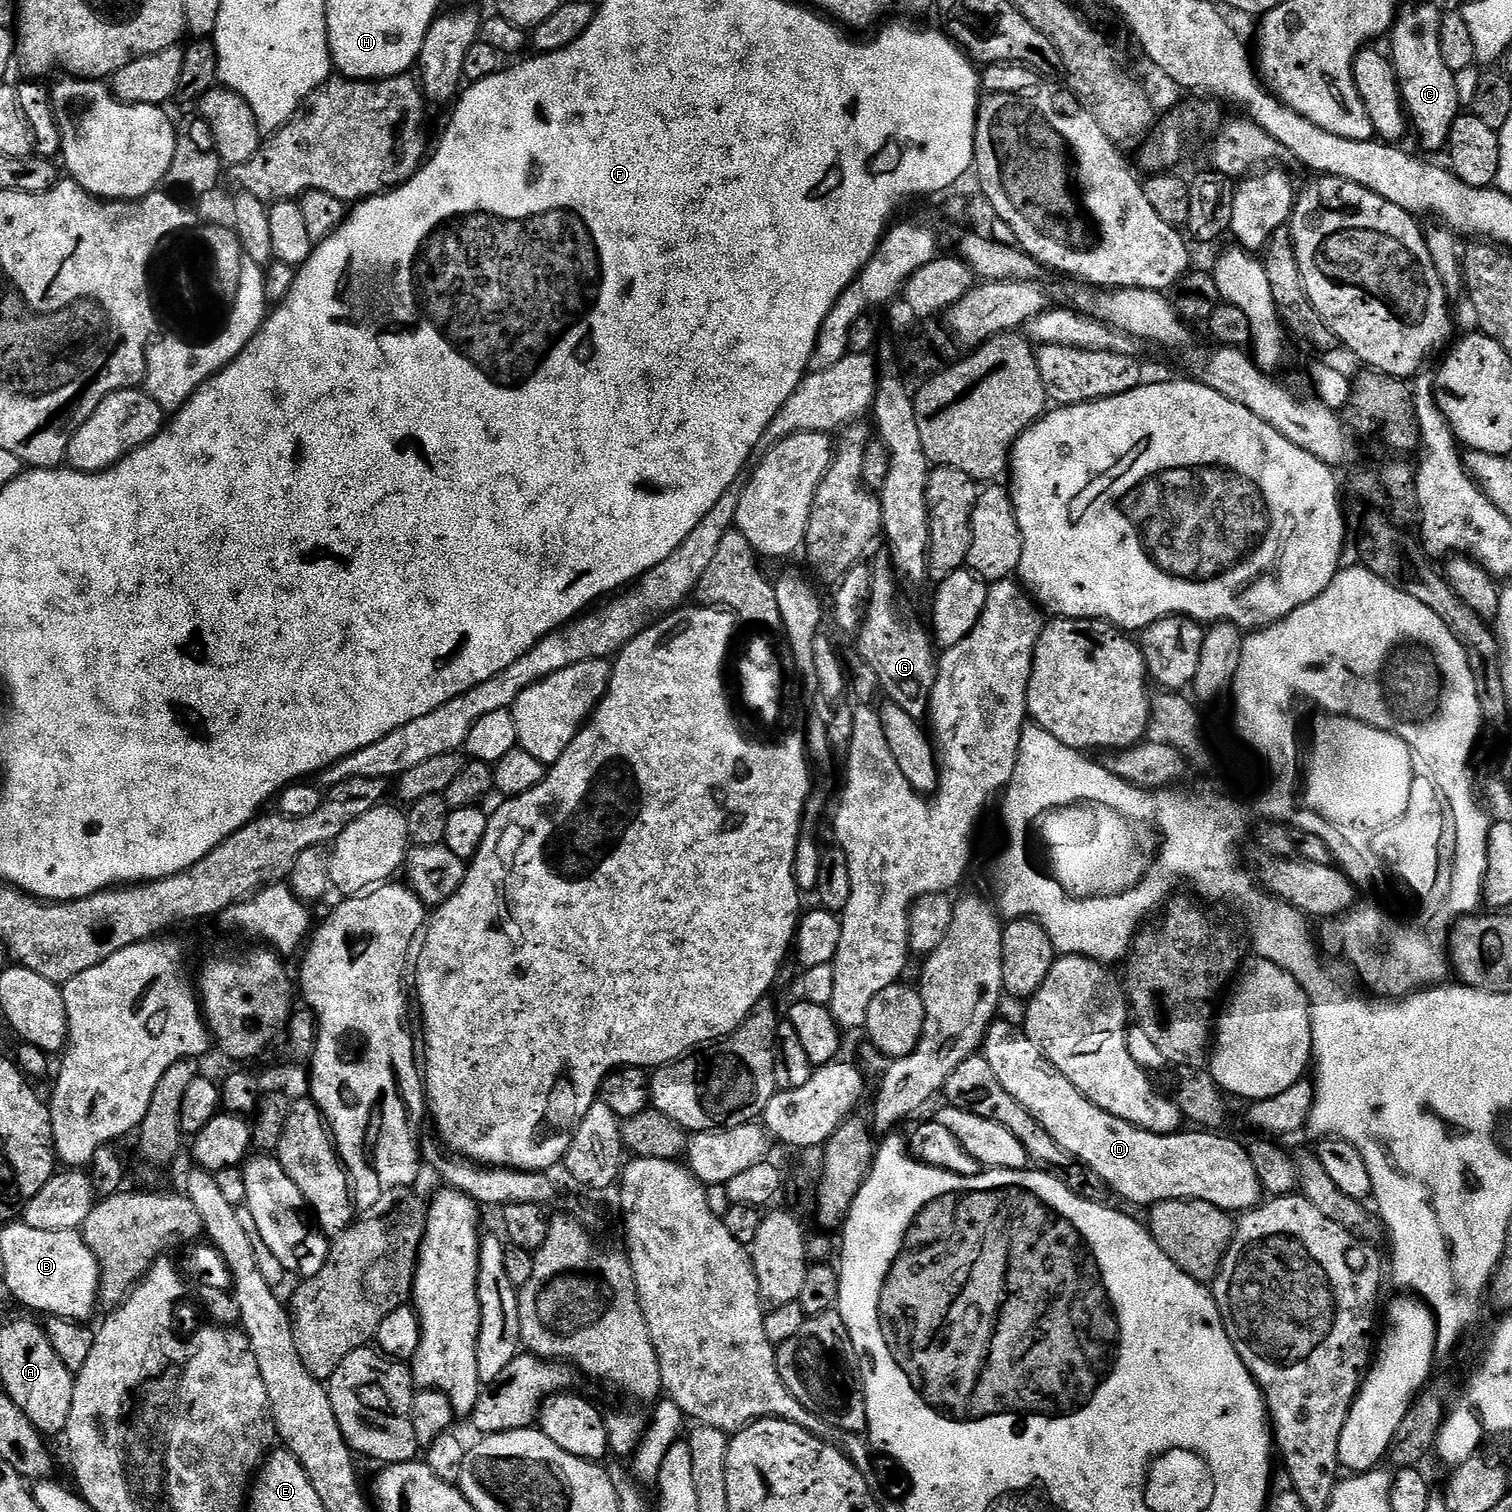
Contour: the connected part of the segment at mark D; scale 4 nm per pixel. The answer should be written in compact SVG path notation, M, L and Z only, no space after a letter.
M993 1023L988 1029L982 1045L982 1055L986 1062L990 1062L990 1070L994 1070L998 1082L1002 1082L1002 1090L1006 1090L1006 1094L1010 1094L1014 1102L1021 1104L1044 1127L1046 1134L1054 1138L1063 1152L1101 1176L1115 1195L1117 1192L1122 1199L1129 1200L1132 1204L1144 1204L1143 1206L1161 1204L1167 1200L1210 1202L1210 1206L1218 1206L1218 1210L1229 1214L1250 1212L1261 1203L1262 1189L1245 1145L1212 1130L1181 1130L1170 1136L1158 1136L1122 1122L1106 1114L1106 1110L1091 1104L1050 1061L1044 1059L1038 1046L1034 1046L1034 1042L1030 1042L1027 1036L1017 1029L1016 1033L1008 1024L1000 1023Z

